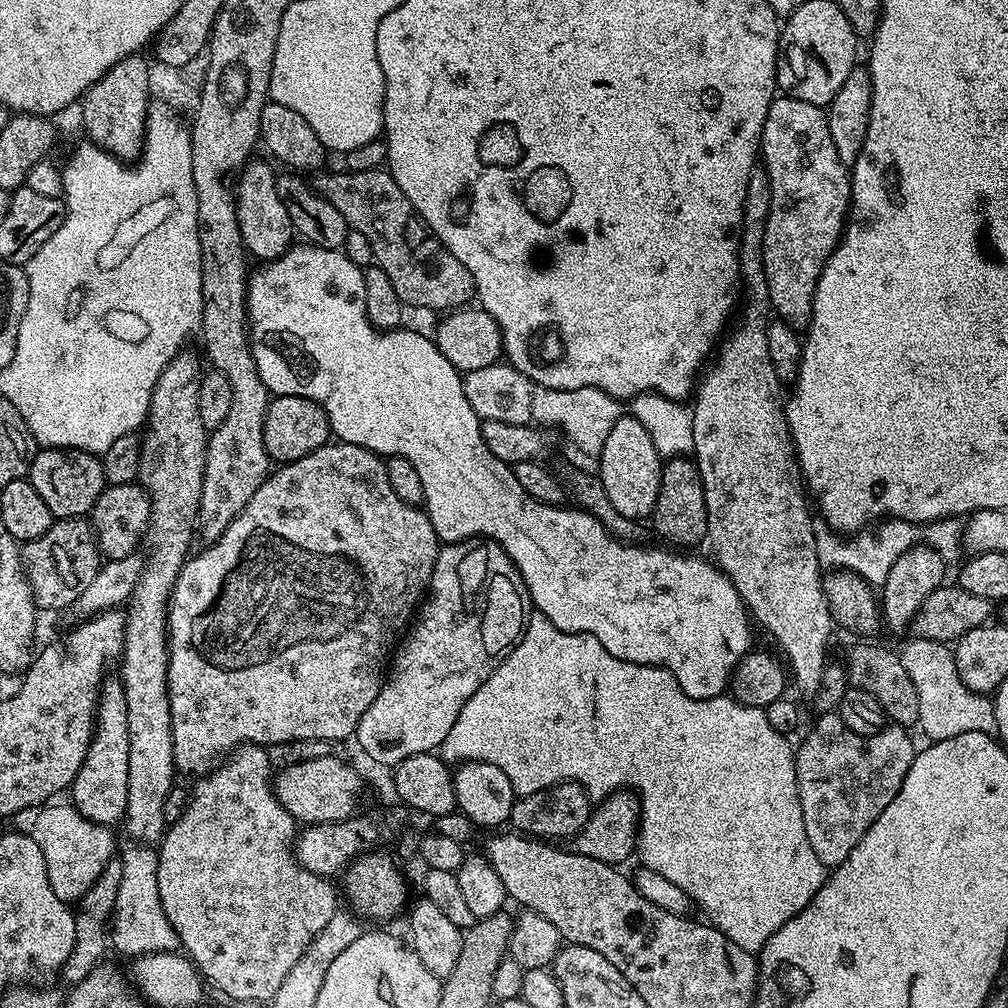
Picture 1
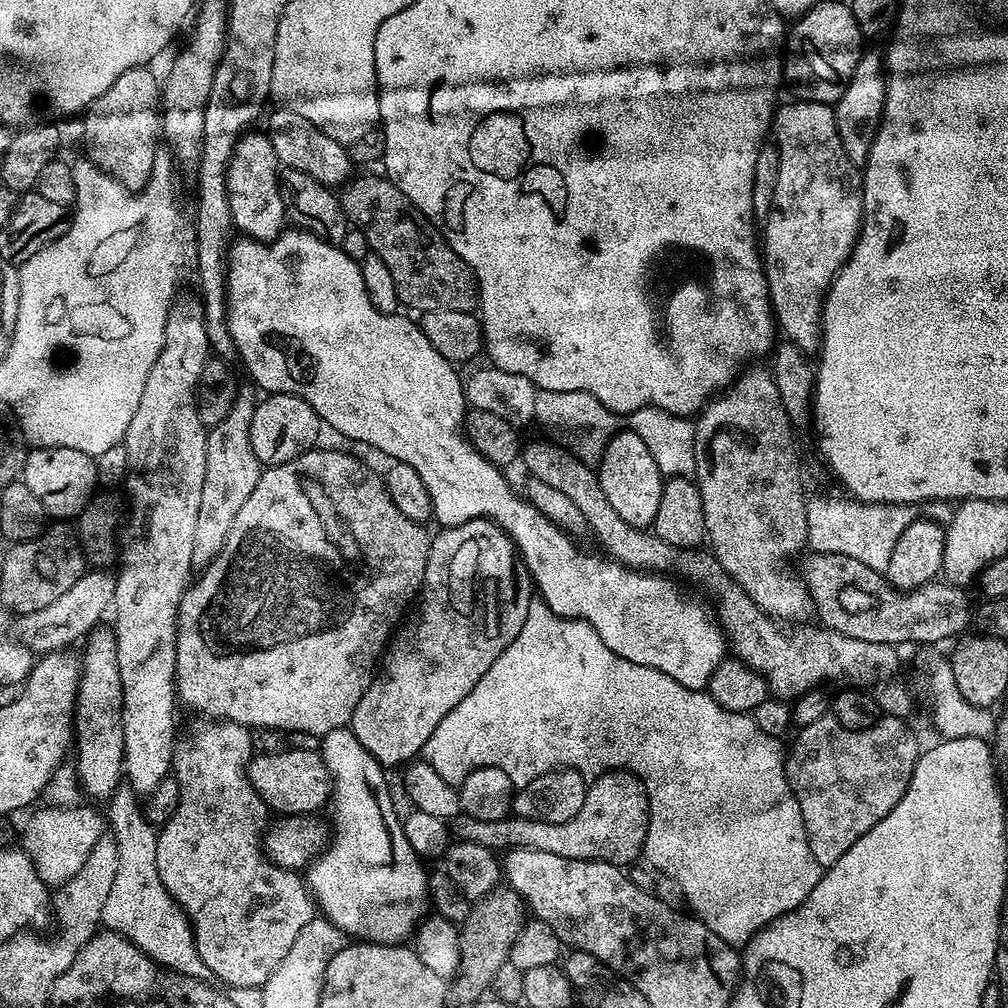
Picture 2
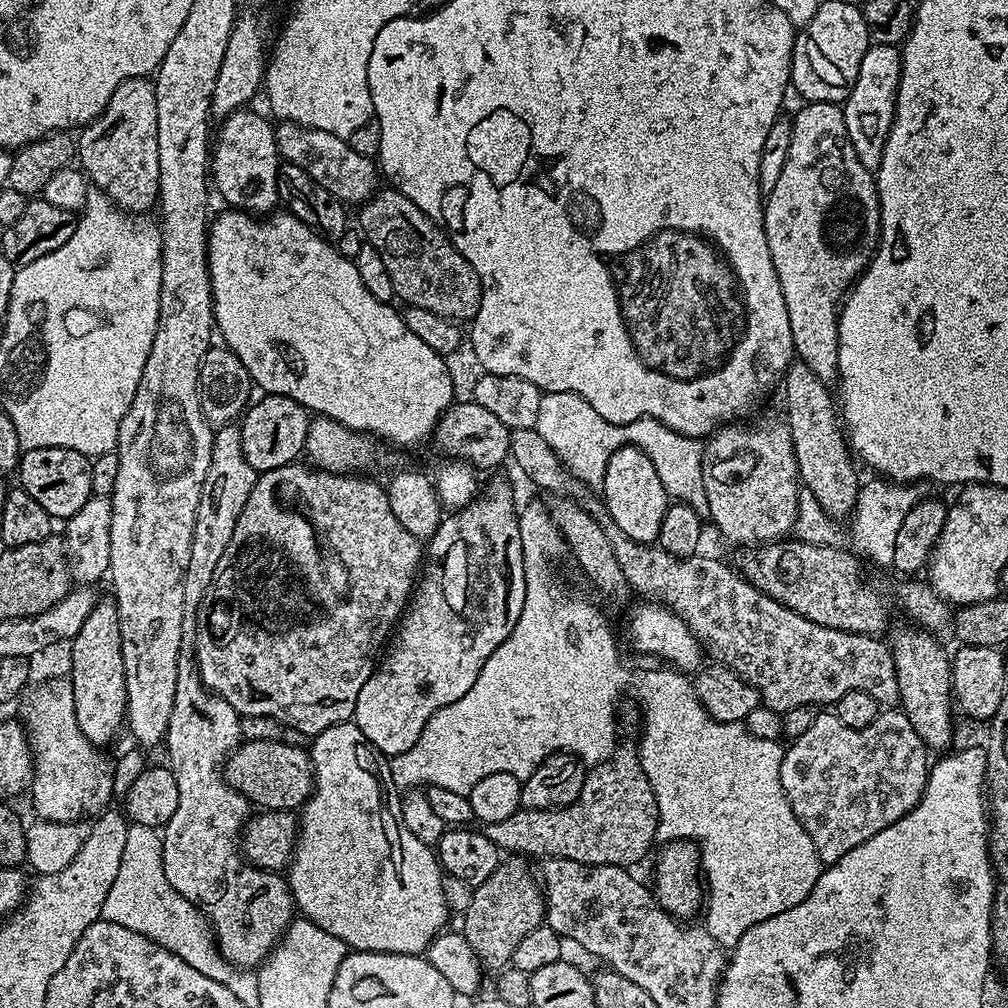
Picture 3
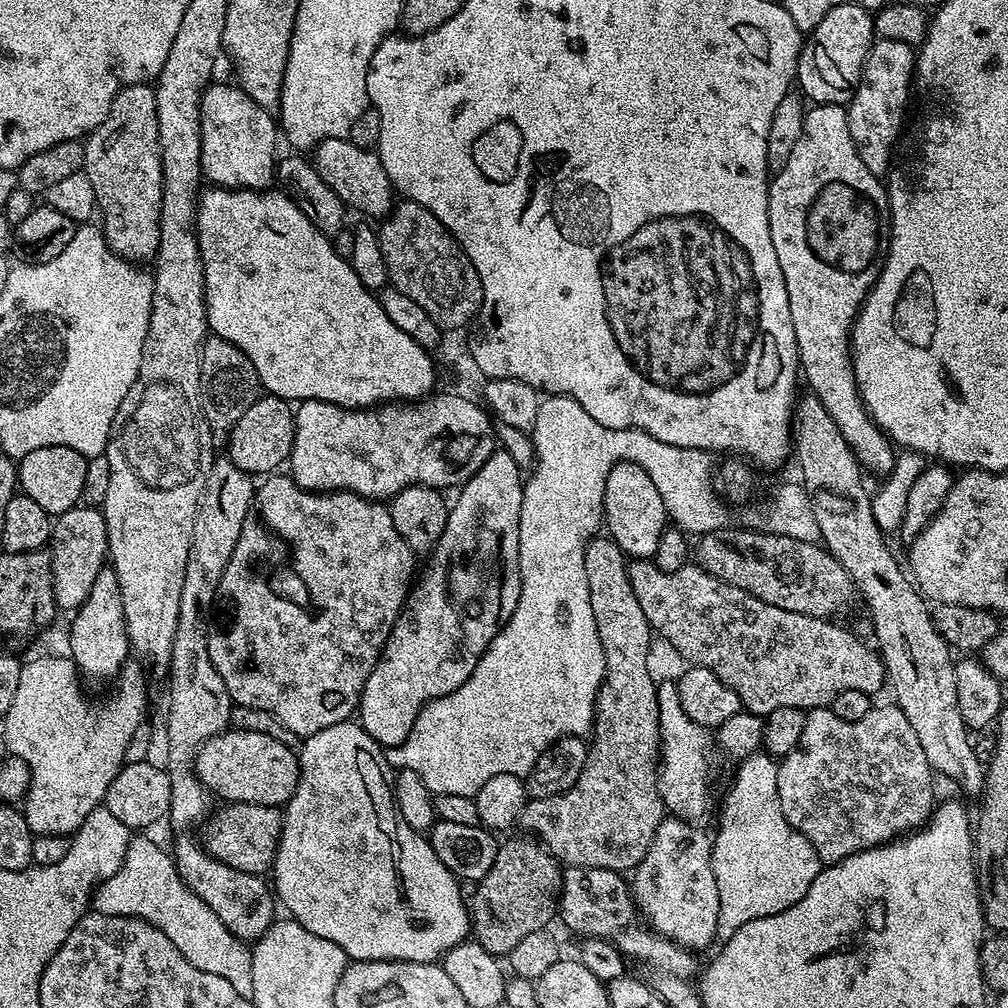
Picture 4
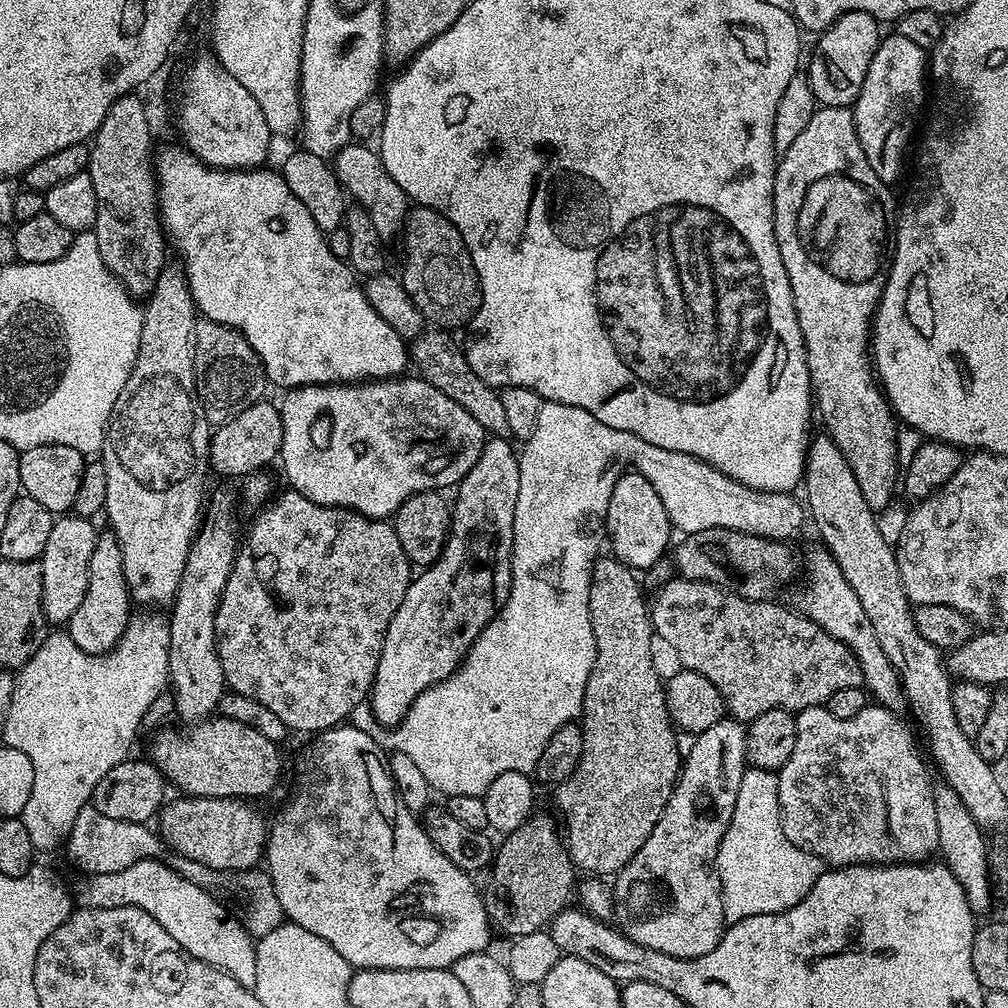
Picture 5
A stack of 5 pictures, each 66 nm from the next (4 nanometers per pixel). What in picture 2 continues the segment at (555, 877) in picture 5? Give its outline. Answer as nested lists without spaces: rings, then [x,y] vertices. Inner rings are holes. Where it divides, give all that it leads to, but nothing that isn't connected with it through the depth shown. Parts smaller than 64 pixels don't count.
[[[498,886],[490,894],[472,904],[470,914],[459,925],[460,930],[460,969],[450,984],[450,996],[454,1001],[471,1006],[491,989],[494,974],[498,974],[503,964],[508,963],[514,938],[522,930],[526,919],[526,905],[514,889]]]

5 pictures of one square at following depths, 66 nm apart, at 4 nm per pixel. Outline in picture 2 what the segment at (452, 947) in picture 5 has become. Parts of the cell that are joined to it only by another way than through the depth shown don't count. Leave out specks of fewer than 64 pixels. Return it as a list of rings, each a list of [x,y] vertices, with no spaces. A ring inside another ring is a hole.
[[[348,726],[327,732],[321,739],[319,753],[326,762],[334,785],[330,797],[330,824],[334,831],[328,847],[306,869],[308,891],[322,916],[340,928],[346,937],[370,944],[398,944],[407,941],[407,936],[409,939],[415,933],[430,908],[429,873],[424,872],[425,861],[408,841],[398,809],[392,803],[388,789],[389,777],[384,776],[385,765],[378,763],[368,753],[366,746],[358,742]]]

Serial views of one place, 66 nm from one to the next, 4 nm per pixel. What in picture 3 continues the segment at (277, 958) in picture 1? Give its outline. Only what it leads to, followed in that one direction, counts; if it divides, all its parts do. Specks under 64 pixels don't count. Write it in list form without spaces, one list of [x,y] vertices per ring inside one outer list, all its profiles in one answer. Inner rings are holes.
[[[185,638],[178,654],[174,710],[170,710],[170,726],[166,737],[166,766],[178,782],[178,807],[174,809],[174,818],[170,818],[170,822],[162,829],[162,870],[166,872],[166,882],[170,882],[170,886],[182,894],[182,898],[200,909],[208,919],[214,942],[224,957],[237,968],[252,970],[264,963],[283,938],[294,920],[294,905],[287,879],[280,872],[266,872],[248,863],[238,843],[250,819],[250,805],[247,798],[224,781],[222,769],[224,761],[242,743],[240,718],[240,713],[230,706],[230,702],[204,685],[196,665],[193,641]]]

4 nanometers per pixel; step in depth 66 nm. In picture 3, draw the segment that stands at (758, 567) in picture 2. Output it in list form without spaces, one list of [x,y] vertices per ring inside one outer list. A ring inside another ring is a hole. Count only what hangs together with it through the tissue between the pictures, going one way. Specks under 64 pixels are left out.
[[[764,416],[761,420],[756,420],[753,424],[748,422],[733,422],[725,424],[716,429],[711,436],[703,441],[704,453],[702,454],[702,486],[706,490],[706,513],[707,519],[712,519],[712,524],[729,540],[732,544],[744,544],[743,546],[759,546],[765,542],[773,540],[783,540],[796,527],[796,515],[798,514],[798,498],[802,491],[800,483],[800,471],[794,458],[794,442],[790,438],[787,419],[776,416]]]

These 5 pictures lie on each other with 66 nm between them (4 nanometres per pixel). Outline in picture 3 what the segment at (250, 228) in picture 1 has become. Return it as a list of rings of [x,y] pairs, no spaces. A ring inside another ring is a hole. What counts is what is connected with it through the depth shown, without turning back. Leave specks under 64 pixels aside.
[[[240,108],[219,121],[220,133],[217,136],[215,133],[210,148],[210,180],[228,203],[225,205],[249,214],[268,214],[280,199],[278,178],[282,157],[276,145],[273,121],[267,115],[248,111],[252,110]]]

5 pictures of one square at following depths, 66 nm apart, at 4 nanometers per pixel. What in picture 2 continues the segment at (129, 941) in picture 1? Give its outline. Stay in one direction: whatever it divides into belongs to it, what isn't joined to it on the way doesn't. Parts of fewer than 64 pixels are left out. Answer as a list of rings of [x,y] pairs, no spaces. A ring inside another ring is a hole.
[[[121,782],[111,800],[107,801],[106,808],[106,824],[118,846],[118,874],[114,874],[114,886],[110,886],[106,906],[102,906],[101,925],[107,931],[125,936],[165,969],[182,976],[193,976],[195,980],[211,981],[212,971],[198,956],[188,916],[176,904],[166,886],[162,886],[162,878],[158,878],[158,832],[149,820],[144,819],[136,792],[129,784]]]

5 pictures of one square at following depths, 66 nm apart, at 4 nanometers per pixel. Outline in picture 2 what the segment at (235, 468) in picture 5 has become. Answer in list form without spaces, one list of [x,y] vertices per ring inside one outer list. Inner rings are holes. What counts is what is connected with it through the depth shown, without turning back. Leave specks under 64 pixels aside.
[[[273,392],[256,405],[254,422],[250,422],[250,446],[254,446],[254,454],[261,465],[270,468],[282,466],[282,462],[290,462],[313,451],[319,445],[316,443],[320,440],[320,428],[322,421],[310,402],[290,394]]]

